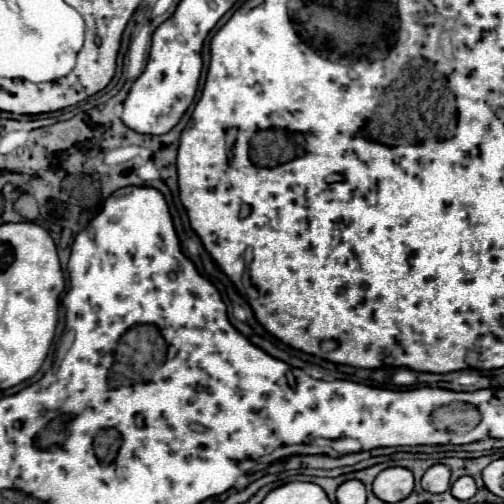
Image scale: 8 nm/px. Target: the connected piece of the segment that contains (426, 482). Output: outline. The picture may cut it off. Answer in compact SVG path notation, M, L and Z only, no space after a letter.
M437 463L437 465L429 467L427 473L423 475L421 487L423 487L425 491L429 491L429 493L443 493L443 491L447 491L449 485L451 485L449 477L451 477L451 471L449 471L445 465Z

